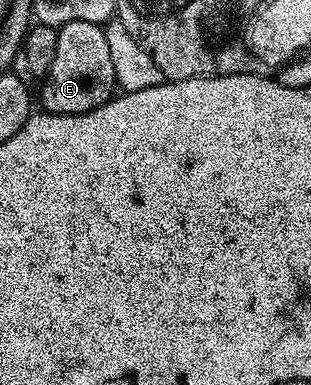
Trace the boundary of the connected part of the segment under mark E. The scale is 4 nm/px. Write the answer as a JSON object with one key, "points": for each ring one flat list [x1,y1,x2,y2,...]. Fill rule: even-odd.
{"points":[[71,20,60,26,57,36,54,60,41,82,40,109,46,114,82,114,107,104,118,84,104,29,95,22]]}

